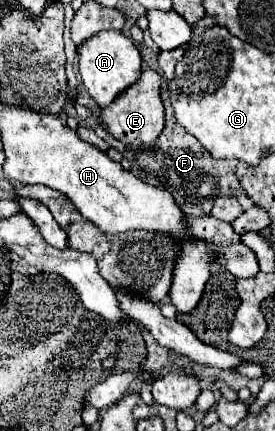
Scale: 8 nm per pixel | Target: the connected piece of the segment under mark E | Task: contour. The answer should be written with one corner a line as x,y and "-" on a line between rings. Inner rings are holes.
154,69
142,71
140,79
128,87
108,109
102,109
104,127
122,143
152,143
164,129
164,105
160,99
160,75

